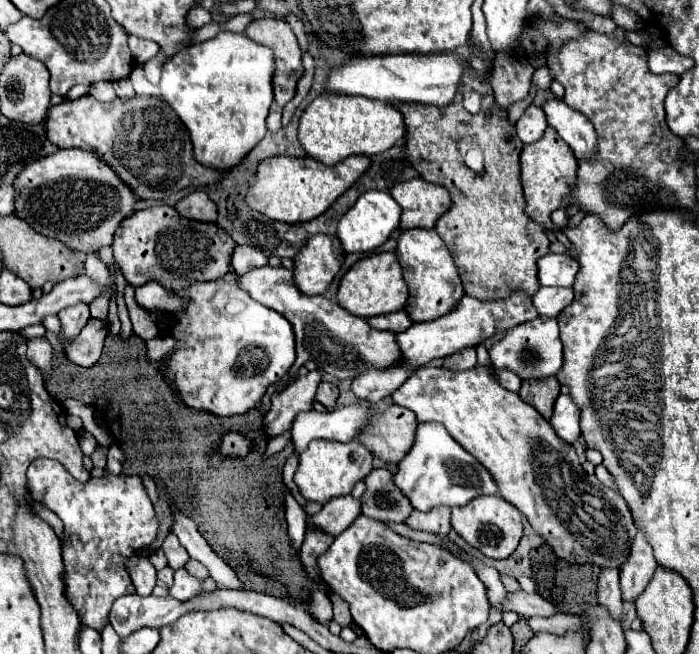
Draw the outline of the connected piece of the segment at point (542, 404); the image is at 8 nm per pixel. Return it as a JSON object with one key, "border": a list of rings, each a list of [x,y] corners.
{"border":[[[544,377],[544,381],[522,381],[518,395],[522,401],[530,403],[544,419],[550,419],[554,401],[560,395],[560,383],[556,377]]]}

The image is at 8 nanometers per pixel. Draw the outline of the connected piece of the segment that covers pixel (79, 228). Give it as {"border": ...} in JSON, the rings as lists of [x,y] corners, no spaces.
{"border":[[[60,149],[40,161],[32,161],[16,177],[14,189],[18,193],[14,215],[26,221],[36,233],[54,237],[78,253],[112,245],[114,231],[134,213],[136,203],[134,193],[118,175],[98,155],[84,149]]]}

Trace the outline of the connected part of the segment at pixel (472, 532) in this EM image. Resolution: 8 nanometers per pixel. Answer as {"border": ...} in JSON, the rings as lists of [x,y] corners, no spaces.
{"border":[[[476,497],[468,505],[452,509],[452,527],[456,533],[492,559],[506,559],[522,539],[522,513],[502,497]]]}

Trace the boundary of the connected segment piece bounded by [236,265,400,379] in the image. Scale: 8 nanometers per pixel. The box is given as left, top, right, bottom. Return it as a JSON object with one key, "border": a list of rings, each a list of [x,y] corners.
{"border":[[[268,265],[250,269],[250,273],[236,275],[236,283],[240,283],[240,289],[248,291],[252,299],[278,311],[292,323],[298,353],[294,367],[302,367],[304,361],[312,359],[320,371],[326,371],[336,379],[354,379],[368,369],[388,369],[388,365],[396,365],[396,361],[400,361],[396,333],[374,331],[364,319],[348,313],[326,297],[302,295],[294,285],[290,269],[274,269]]]}

